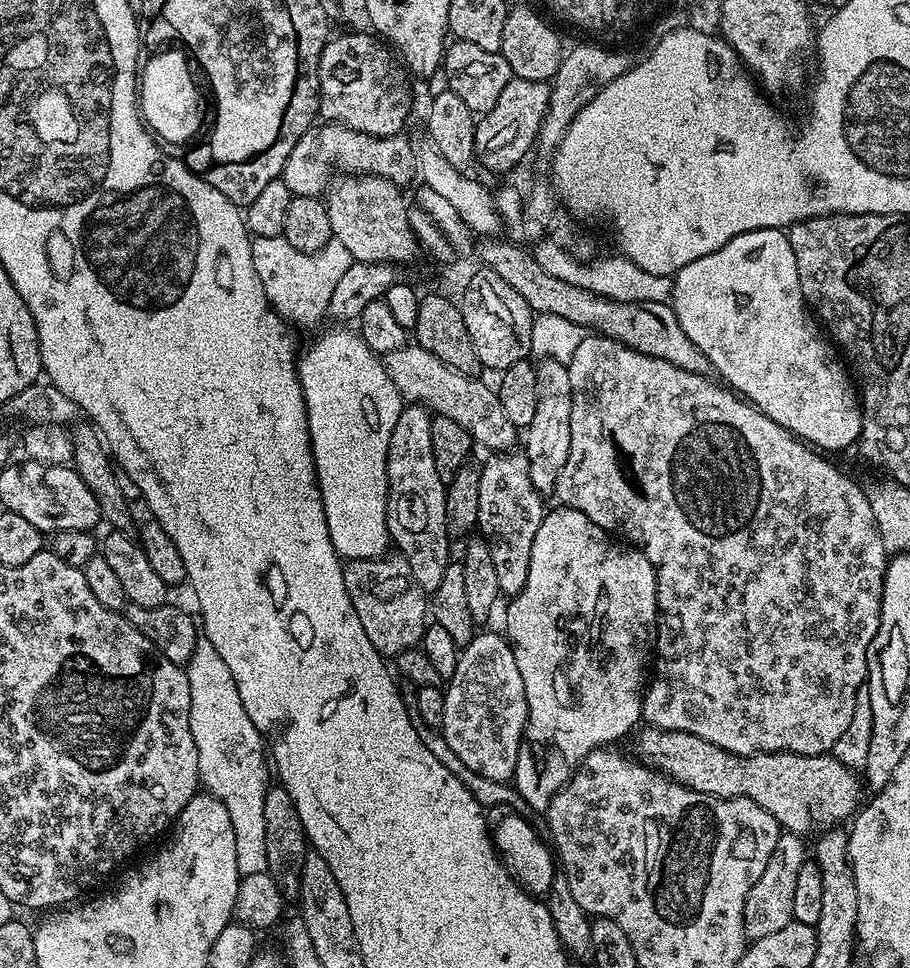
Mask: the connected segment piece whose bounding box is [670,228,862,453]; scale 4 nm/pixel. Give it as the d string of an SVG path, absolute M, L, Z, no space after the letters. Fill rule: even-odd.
M763 228L738 234L730 238L726 246L682 266L671 279L670 303L678 318L678 326L682 326L690 342L706 354L715 375L731 391L817 450L840 452L859 441L862 405L857 389L850 376L848 381L845 365L836 361L837 353L826 339L817 317L804 303L802 286L798 282L798 262L794 262L794 250L787 231Z

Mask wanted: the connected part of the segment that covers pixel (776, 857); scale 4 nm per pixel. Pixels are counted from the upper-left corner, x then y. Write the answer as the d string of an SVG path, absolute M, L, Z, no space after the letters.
M781 831L778 842L774 842L774 850L766 862L766 870L758 877L758 882L750 886L750 894L746 894L744 903L744 934L749 941L766 938L766 934L774 934L782 930L782 926L793 923L794 889L798 873L804 861L809 859L810 852L804 849L799 835L794 832Z

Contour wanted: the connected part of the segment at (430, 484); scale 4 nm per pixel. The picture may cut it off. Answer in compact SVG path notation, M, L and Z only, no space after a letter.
M409 403L401 407L398 422L390 434L388 451L388 509L386 510L388 534L395 551L403 556L410 566L410 574L414 574L414 582L418 582L418 586L426 594L438 590L450 563L450 557L448 557L450 537L446 522L446 482L438 474L438 466L434 462L434 446L430 438L432 418L433 413L422 404Z

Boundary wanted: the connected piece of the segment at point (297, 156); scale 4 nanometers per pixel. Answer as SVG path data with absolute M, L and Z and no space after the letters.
M328 122L323 126L325 128L317 127L311 135L302 137L294 150L290 150L290 158L286 158L282 179L293 196L320 196L327 193L330 188L328 168L344 168L340 170L348 174L384 176L395 181L400 167L413 163L414 148L412 152L412 144L407 140L407 135L371 136L341 124Z

